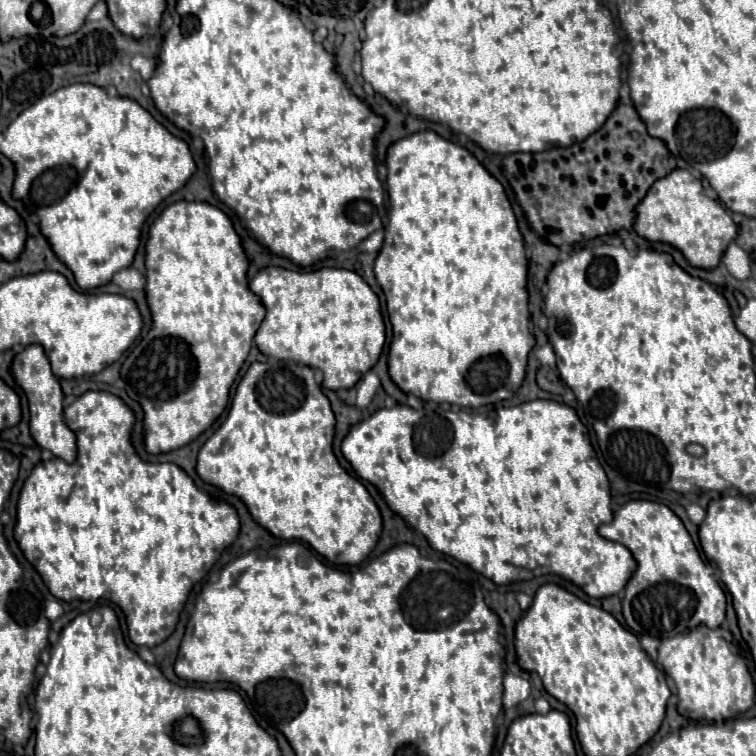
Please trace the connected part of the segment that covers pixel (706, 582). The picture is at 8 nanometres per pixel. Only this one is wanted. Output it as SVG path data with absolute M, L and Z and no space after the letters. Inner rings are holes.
M632 500L614 512L612 522L598 526L598 534L604 536L606 540L612 540L612 542L626 546L632 552L634 560L638 562L636 572L632 574L632 578L626 584L626 594L622 600L624 620L636 636L648 634L654 638L662 638L666 634L666 638L670 638L670 636L684 632L686 628L694 628L700 624L704 624L708 628L718 628L724 622L726 596L720 588L720 582L714 574L714 568L702 562L702 558L700 558L690 534L686 532L684 524L668 506L658 504L658 502L650 502L650 500Z

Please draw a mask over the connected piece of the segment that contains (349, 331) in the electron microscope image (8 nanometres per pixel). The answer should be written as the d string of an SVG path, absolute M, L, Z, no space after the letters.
M268 266L254 276L254 280L250 282L250 290L260 298L266 308L266 316L254 336L254 344L262 354L276 360L294 360L302 366L320 370L322 386L328 390L352 388L360 380L360 376L376 364L386 342L386 328L380 314L378 296L356 272L338 268L294 272Z

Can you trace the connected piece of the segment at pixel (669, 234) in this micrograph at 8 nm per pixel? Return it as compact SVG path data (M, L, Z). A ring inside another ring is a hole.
M672 170L668 176L656 180L634 212L636 220L632 228L640 238L672 244L694 268L716 268L722 252L738 232L730 212L716 200L704 196L700 178L688 170Z

